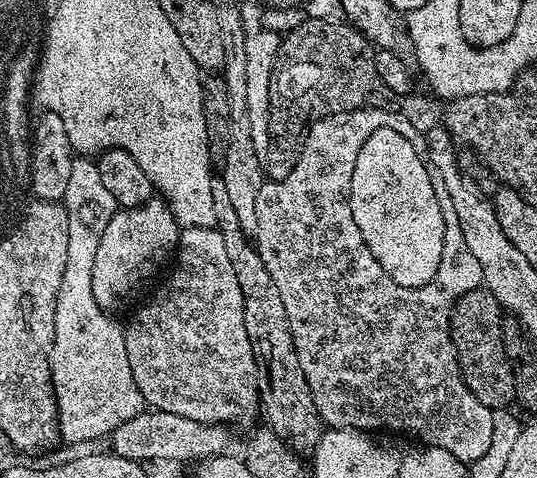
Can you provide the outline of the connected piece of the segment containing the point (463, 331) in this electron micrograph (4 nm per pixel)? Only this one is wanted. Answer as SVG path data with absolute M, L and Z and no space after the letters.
M482 287L462 293L451 305L451 341L459 359L459 373L465 386L489 409L506 409L515 394L513 364L507 357L503 340L503 324L499 321L501 309L491 293Z

